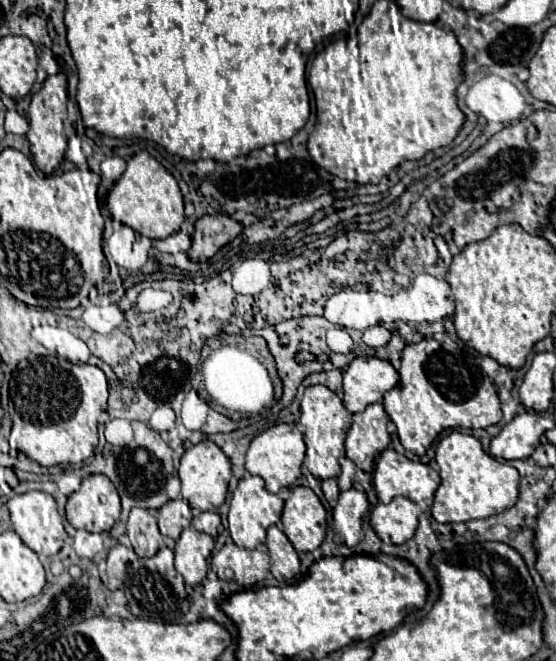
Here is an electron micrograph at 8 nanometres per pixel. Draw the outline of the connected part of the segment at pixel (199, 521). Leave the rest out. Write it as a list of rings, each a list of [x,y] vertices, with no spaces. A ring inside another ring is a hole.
[[[197,511],[191,525],[197,529],[197,531],[203,531],[203,533],[209,533],[211,537],[216,539],[218,536],[219,528],[221,527],[221,519],[217,513],[209,513],[209,511]]]

